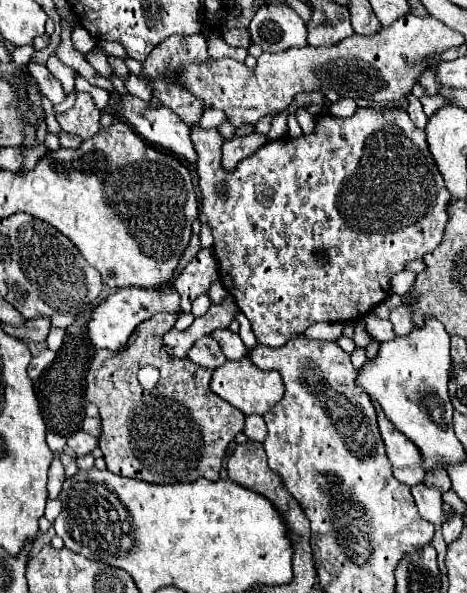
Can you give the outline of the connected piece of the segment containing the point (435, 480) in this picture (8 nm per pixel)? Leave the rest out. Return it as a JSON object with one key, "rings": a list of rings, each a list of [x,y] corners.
{"rings":[[[442,468],[440,470],[428,470],[424,482],[428,486],[438,486],[442,492],[446,492],[450,488],[450,478],[448,478],[448,474]]]}

